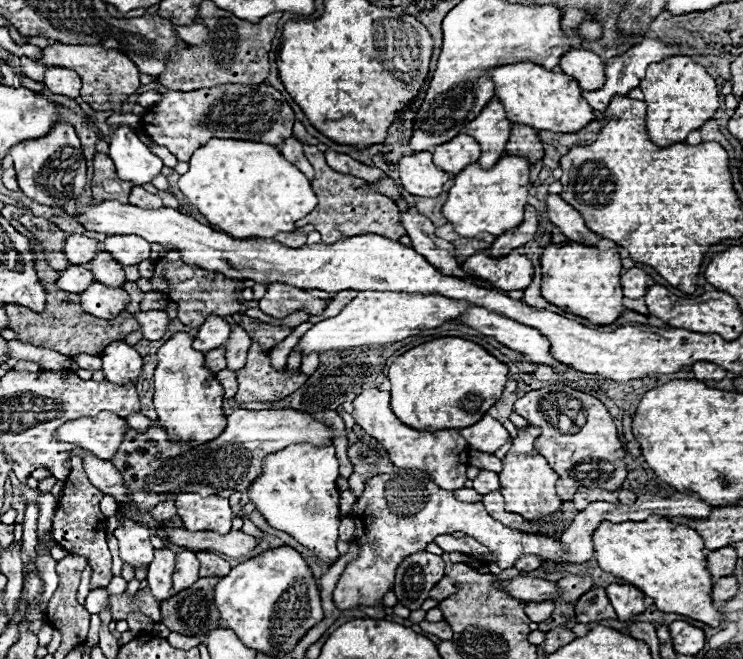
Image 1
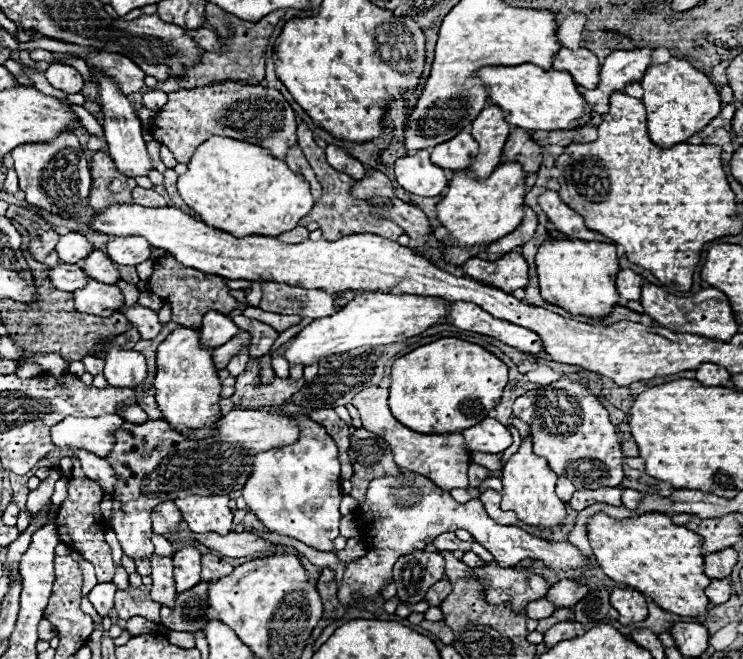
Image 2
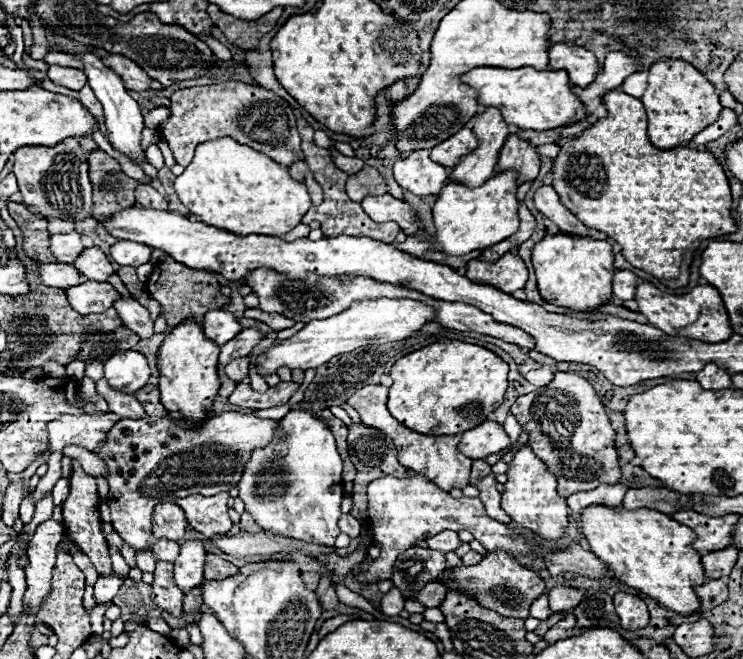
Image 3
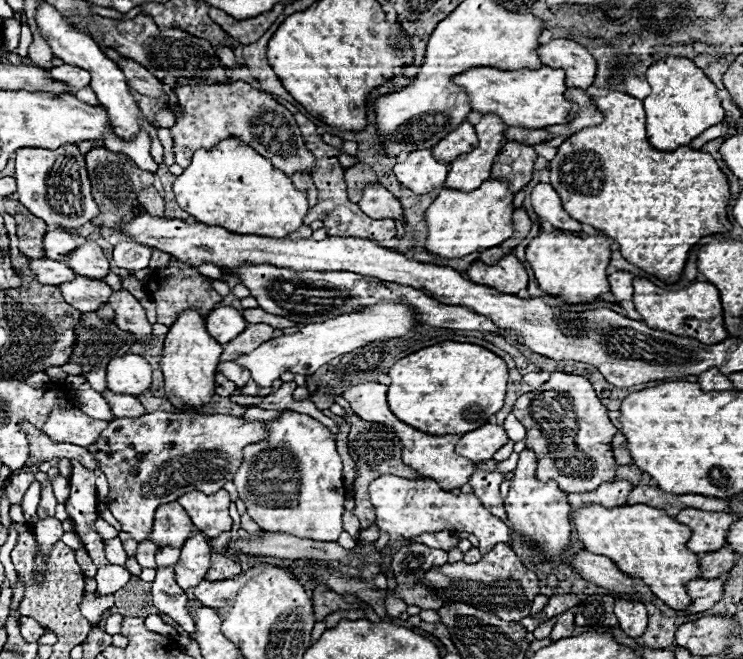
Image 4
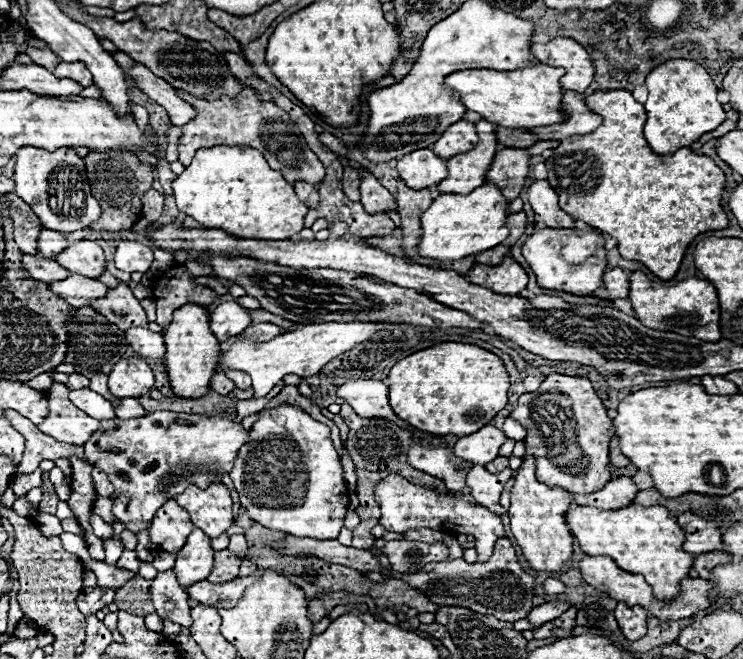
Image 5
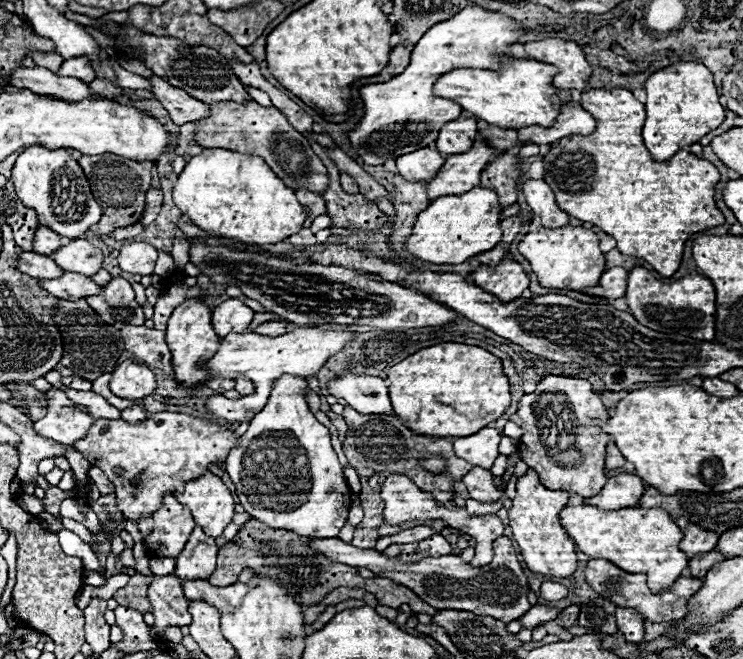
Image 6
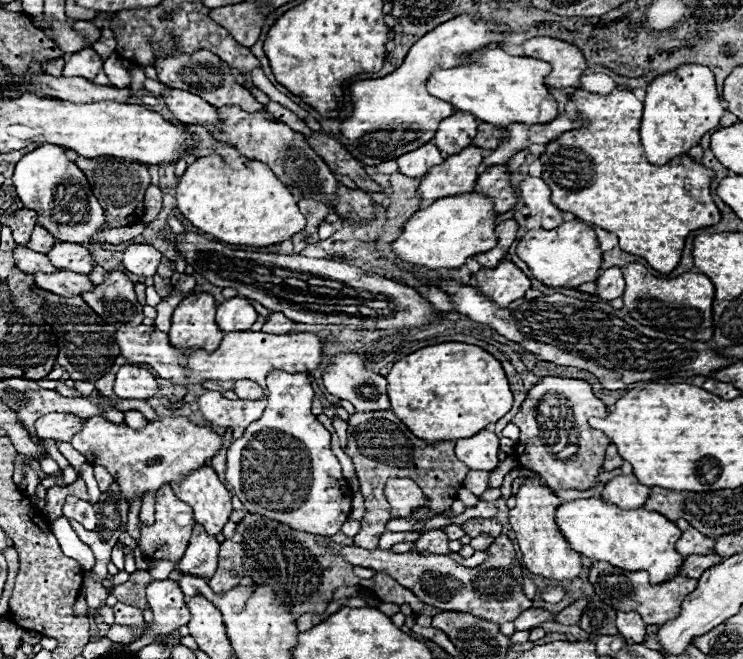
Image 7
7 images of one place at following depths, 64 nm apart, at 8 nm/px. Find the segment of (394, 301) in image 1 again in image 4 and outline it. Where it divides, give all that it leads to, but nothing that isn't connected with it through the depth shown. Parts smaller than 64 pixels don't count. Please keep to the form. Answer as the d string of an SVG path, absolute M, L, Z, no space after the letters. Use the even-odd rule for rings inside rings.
M378 302L376 306L360 312L340 314L336 318L328 318L326 322L306 324L296 334L272 338L248 354L236 356L234 362L238 362L238 366L246 366L246 370L252 374L252 378L260 388L270 388L272 382L278 380L284 372L312 376L320 366L328 364L336 356L342 356L376 340L390 340L404 336L410 328L416 326L414 314L416 314L414 308L410 308L408 304Z

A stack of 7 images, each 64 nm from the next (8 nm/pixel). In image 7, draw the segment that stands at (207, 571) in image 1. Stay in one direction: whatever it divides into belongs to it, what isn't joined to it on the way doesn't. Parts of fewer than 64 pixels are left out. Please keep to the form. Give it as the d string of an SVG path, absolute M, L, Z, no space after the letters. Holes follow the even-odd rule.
M248 514L236 524L236 532L232 538L224 540L220 544L220 562L216 574L210 578L210 588L216 594L224 594L226 590L232 590L238 586L238 582L244 576L250 576L254 584L270 586L274 594L290 608L290 612L298 618L306 612L312 614L324 614L328 604L332 602L334 590L340 586L364 586L374 592L384 594L384 602L394 602L398 606L410 604L410 608L416 614L434 616L440 610L432 608L424 602L420 602L408 588L400 586L392 580L388 574L378 574L370 580L362 580L352 574L352 564L346 562L338 552L332 552L332 544L336 546L354 546L354 538L348 538L338 530L332 538L314 536L306 532L298 532L286 524L280 524L276 520L268 520L260 514Z

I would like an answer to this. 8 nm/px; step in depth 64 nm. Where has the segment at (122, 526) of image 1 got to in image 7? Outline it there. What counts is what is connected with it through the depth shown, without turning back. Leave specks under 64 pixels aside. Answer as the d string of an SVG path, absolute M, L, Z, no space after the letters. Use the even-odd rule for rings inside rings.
M102 416L88 418L82 430L74 434L70 444L86 456L90 464L106 466L106 470L118 478L122 496L130 502L134 496L144 492L156 492L158 486L180 480L184 474L198 470L212 458L220 446L222 438L206 426L196 426L184 416L160 416L158 422L148 422L142 430L132 430L128 426L112 424Z

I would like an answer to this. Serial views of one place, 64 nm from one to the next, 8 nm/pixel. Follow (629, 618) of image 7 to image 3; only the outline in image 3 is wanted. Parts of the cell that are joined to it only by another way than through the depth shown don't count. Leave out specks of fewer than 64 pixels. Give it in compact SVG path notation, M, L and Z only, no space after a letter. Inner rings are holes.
M618 592L614 596L614 606L616 606L616 614L620 616L620 626L624 630L634 632L634 630L640 630L640 628L648 626L646 604L638 596Z

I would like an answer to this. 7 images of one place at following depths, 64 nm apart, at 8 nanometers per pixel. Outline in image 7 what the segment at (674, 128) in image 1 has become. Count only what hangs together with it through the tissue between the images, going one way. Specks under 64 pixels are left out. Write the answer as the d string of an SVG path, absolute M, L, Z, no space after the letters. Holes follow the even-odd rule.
M686 64L668 74L658 76L656 80L652 80L648 84L646 100L644 100L644 116L642 116L642 124L640 124L640 138L642 138L642 146L644 146L644 154L646 154L648 162L650 164L666 164L672 158L686 154L692 146L700 144L702 136L708 130L718 126L720 118L722 118L720 96L718 96L716 84L714 84L714 74L706 66Z

